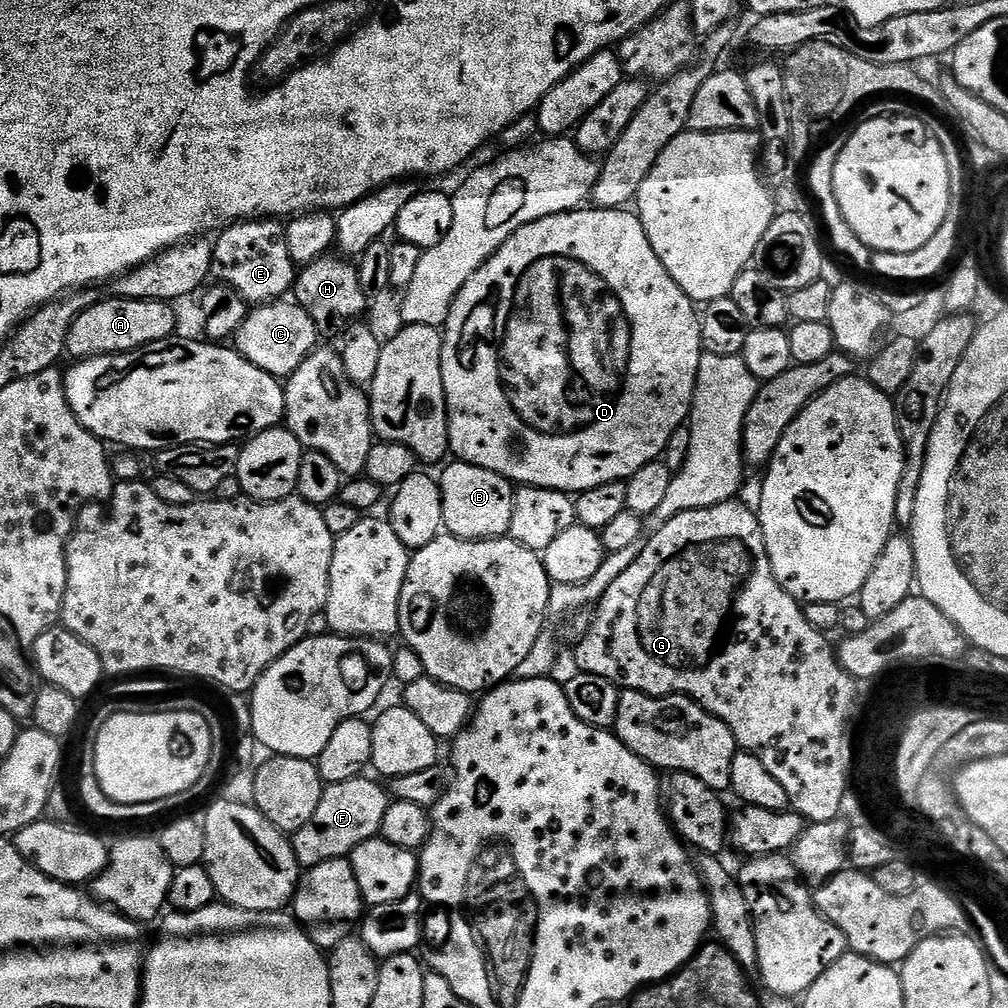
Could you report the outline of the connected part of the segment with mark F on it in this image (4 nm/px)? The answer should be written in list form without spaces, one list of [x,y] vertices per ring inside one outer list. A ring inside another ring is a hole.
[[[361,774],[350,782],[327,785],[322,794],[322,802],[318,802],[318,810],[314,810],[310,822],[306,822],[302,830],[291,833],[292,849],[301,869],[307,870],[322,862],[351,857],[353,850],[362,846],[362,842],[380,836],[382,818],[390,803],[390,793],[383,783],[375,784],[366,777]]]

